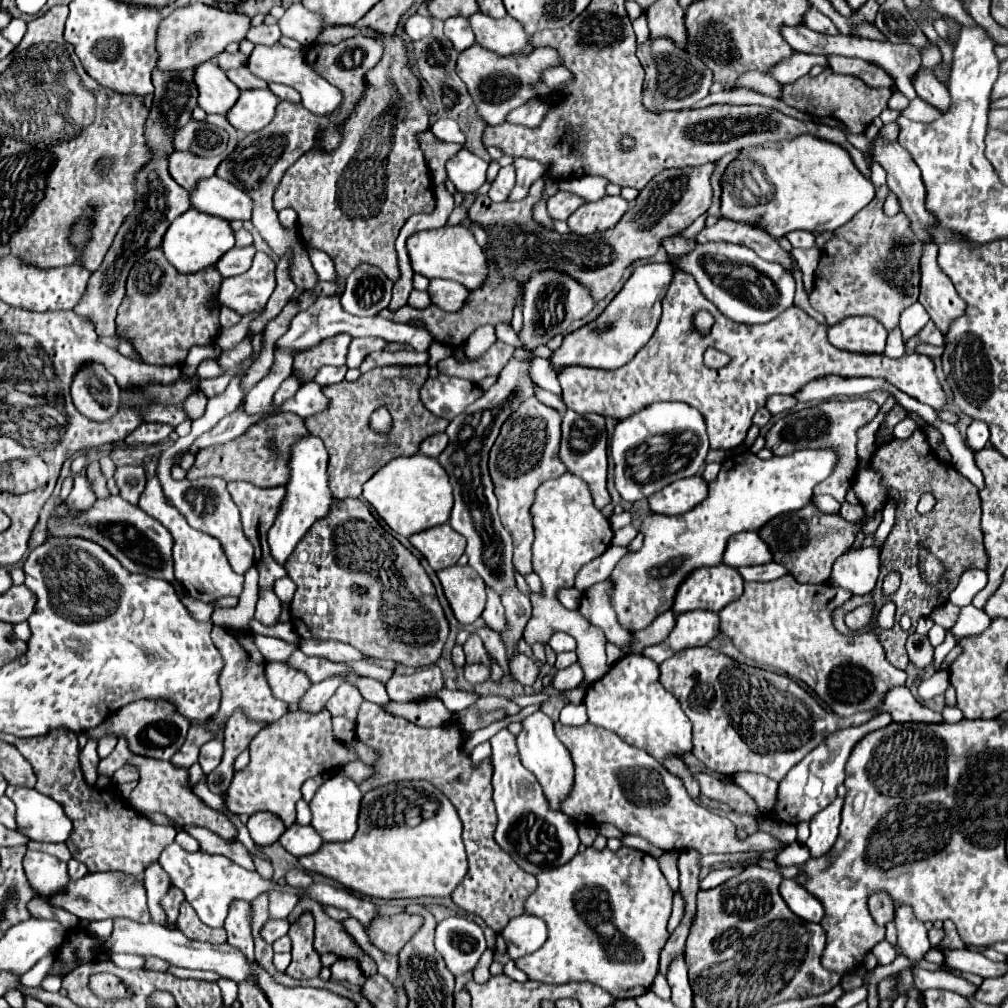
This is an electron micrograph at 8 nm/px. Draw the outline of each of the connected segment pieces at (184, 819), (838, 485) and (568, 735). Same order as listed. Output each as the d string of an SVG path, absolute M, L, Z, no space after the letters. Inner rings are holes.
M118 742L116 748L112 750L112 754L104 760L100 760L100 766L98 766L98 774L106 774L106 776L112 776L118 768L122 766L134 766L140 774L140 780L138 780L138 786L134 788L134 792L130 794L128 802L140 810L140 812L164 812L166 816L170 816L172 820L176 820L178 824L190 824L190 826L202 826L202 828L208 828L208 830L214 830L218 832L222 838L236 838L236 828L232 826L232 822L228 820L226 814L222 812L216 812L212 810L210 806L206 806L188 786L188 770L184 768L178 768L170 762L164 762L164 760L154 760L154 758L142 758L142 756L136 756L136 754L130 754L130 750L126 750L126 744L124 742Z
M858 398L858 400L846 400L846 402L830 400L830 402L822 402L814 408L806 408L806 410L788 414L768 430L766 448L772 450L776 456L786 456L786 454L792 454L792 452L804 450L804 448L832 448L838 458L838 464L834 466L836 470L832 470L832 474L814 488L814 494L830 494L836 500L846 500L846 494L856 476L858 428L868 424L878 414L878 408L880 406L874 400Z
M586 722L584 726L554 724L558 740L570 750L576 766L576 782L570 798L562 804L562 812L578 824L614 824L624 834L642 836L666 852L682 852L688 848L704 854L736 854L766 850L780 852L786 844L778 842L768 832L756 832L746 840L736 838L734 824L700 804L696 804L682 780L670 774L658 760L650 758L644 750L628 746L614 738L608 730Z

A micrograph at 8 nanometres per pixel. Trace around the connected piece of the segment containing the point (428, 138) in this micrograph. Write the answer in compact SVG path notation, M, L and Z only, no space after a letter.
M430 129L419 134L418 141L420 142L420 148L424 156L426 156L426 164L428 164L428 170L432 174L434 184L444 184L444 180L446 180L446 168L444 168L446 162L458 150L462 150L464 146L462 144L442 142L432 134Z

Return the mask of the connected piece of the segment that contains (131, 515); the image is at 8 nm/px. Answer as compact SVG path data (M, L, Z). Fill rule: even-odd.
M120 494L108 496L102 500L96 500L90 508L78 510L78 514L70 516L70 506L66 502L56 504L48 518L46 532L56 538L86 538L92 542L98 542L106 552L110 552L126 570L130 572L142 572L150 578L164 578L174 580L174 568L172 568L172 538L170 532L154 518L150 518L144 510L138 506L126 502Z

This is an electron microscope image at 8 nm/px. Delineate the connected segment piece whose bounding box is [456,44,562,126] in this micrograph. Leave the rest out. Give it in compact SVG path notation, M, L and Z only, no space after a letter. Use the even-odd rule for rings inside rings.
M478 44L466 48L460 52L458 64L456 64L456 74L462 78L462 82L468 86L470 96L474 98L474 104L478 106L478 114L486 118L488 124L504 124L508 114L514 108L524 106L528 100L536 98L538 94L532 90L534 82L542 80L542 72L562 64L562 58L556 48L550 46L538 46L530 54L520 54L520 56L500 56L492 50L486 50Z

